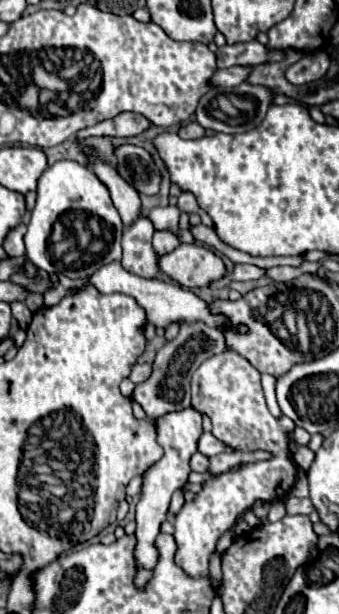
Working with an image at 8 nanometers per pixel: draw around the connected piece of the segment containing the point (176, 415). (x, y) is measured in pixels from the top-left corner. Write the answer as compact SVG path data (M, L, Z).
M188 407L184 411L170 411L168 415L160 415L160 419L156 419L156 439L158 439L158 445L164 449L164 455L160 461L148 467L148 471L142 473L142 495L136 505L136 523L138 523L136 559L140 565L138 575L136 575L138 587L146 585L146 581L150 579L152 567L158 561L154 539L160 533L160 523L166 519L166 511L168 511L172 493L188 481L188 473L190 473L188 461L196 453L196 441L200 435L202 435L202 415L194 407Z

